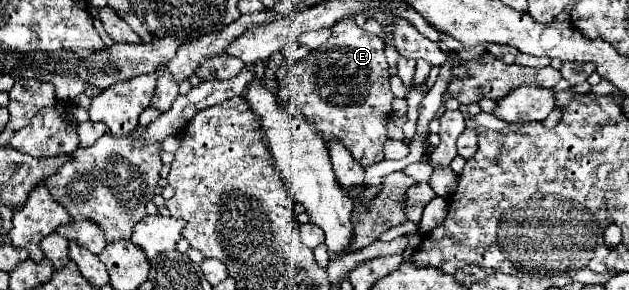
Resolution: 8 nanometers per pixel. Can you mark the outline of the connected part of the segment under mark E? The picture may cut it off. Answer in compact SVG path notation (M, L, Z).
M342 18L332 26L332 34L326 44L318 46L312 50L306 58L296 62L288 76L280 84L280 102L286 106L286 110L296 110L300 112L320 134L324 142L338 140L344 144L344 148L364 166L372 166L380 160L384 160L384 142L388 140L386 136L386 122L392 114L392 100L394 94L390 90L388 82L388 62L384 56L384 40L378 38L376 34L370 34L362 30L352 18Z

